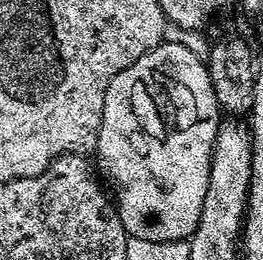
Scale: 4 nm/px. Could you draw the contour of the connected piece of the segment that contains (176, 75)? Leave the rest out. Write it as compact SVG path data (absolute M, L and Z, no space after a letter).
M170 42L158 44L152 52L147 52L141 58L137 58L137 62L133 62L133 66L121 70L113 78L113 82L109 82L109 90L105 90L105 106L101 114L101 126L97 134L97 146L95 147L93 156L94 159L99 159L97 168L101 173L102 179L108 185L111 183L115 187L113 200L118 207L119 217L125 226L128 237L136 240L170 244L172 242L186 241L193 236L197 230L198 219L201 218L206 190L209 189L211 152L214 150L214 140L217 138L220 121L221 109L217 98L213 94L213 82L207 73L204 57L202 55L198 56L193 49L186 48L183 44L170 44Z

